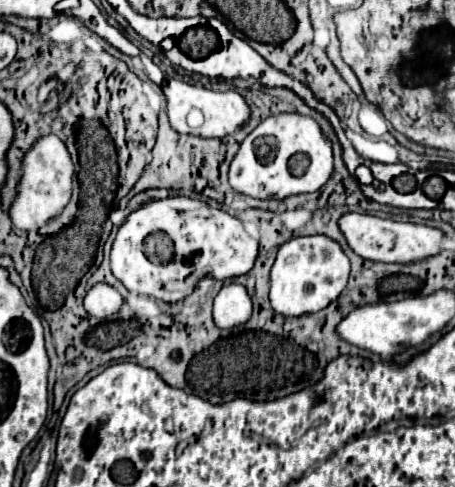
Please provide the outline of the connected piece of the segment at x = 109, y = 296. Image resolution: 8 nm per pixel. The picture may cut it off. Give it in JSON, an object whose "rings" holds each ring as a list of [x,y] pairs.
{"rings":[[[98,283],[84,297],[86,311],[92,317],[100,319],[100,321],[114,319],[118,315],[118,311],[120,311],[122,305],[124,305],[122,295],[112,285],[108,285],[108,283]]]}

